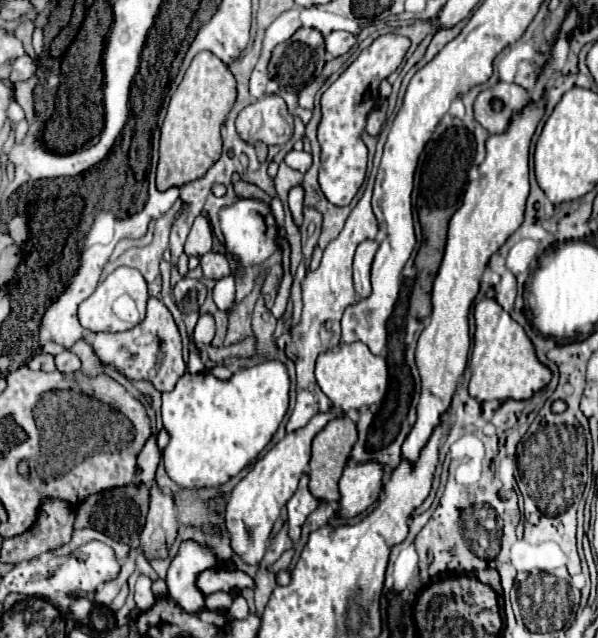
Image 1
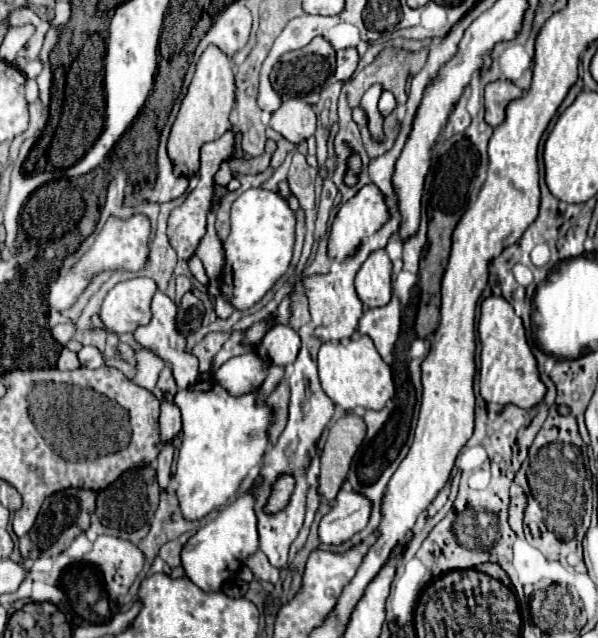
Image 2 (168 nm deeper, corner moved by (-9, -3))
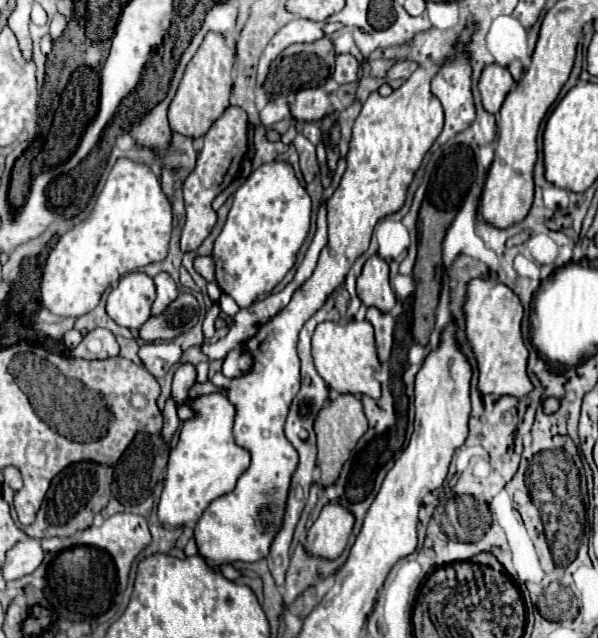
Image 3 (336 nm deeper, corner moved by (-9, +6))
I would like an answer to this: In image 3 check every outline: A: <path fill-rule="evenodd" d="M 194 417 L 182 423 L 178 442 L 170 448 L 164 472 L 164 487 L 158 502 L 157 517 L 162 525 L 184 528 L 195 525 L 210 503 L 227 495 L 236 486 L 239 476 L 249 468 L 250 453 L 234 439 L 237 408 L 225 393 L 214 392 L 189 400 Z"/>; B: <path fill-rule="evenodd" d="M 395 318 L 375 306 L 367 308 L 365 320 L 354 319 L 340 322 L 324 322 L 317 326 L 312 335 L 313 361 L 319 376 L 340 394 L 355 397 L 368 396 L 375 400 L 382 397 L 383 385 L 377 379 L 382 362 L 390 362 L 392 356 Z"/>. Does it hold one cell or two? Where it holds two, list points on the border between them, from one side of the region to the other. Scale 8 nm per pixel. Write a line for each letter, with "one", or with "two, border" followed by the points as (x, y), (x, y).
A: one
B: two, border (365, 320), (373, 328), (376, 353), (381, 362)

